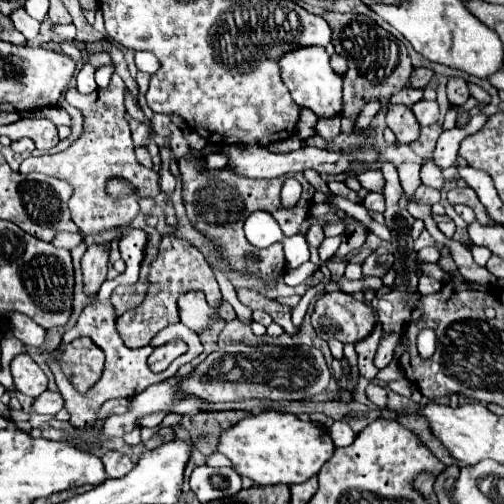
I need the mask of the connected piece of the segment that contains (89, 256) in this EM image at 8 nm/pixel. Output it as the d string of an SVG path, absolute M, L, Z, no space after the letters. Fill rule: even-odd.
M89 245L87 253L81 259L81 269L83 269L83 283L85 283L85 293L95 295L97 289L103 285L107 277L107 267L109 267L109 247L107 245Z

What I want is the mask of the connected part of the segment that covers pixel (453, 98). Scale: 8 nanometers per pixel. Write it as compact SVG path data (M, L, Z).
M459 77L447 81L447 99L451 105L463 105L469 99L469 89L467 83Z

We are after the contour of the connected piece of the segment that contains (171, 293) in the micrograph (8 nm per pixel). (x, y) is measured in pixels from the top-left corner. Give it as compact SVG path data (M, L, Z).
M165 235L161 237L159 243L159 255L151 263L149 269L149 287L145 293L145 299L141 305L135 309L129 309L121 317L117 317L117 331L123 339L123 343L131 349L145 347L149 341L167 325L173 325L179 321L179 311L177 311L177 297L187 291L203 291L211 301L221 299L221 289L213 277L213 271L209 263L205 261L203 255L191 255L191 245L185 239L179 239L175 235Z

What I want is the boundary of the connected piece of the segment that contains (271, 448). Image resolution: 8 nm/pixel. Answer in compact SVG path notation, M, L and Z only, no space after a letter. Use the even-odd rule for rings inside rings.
M263 411L251 415L221 435L219 451L227 455L233 469L241 477L253 479L257 485L295 485L315 477L323 463L333 455L333 441L325 429L309 421L297 419L293 413Z

